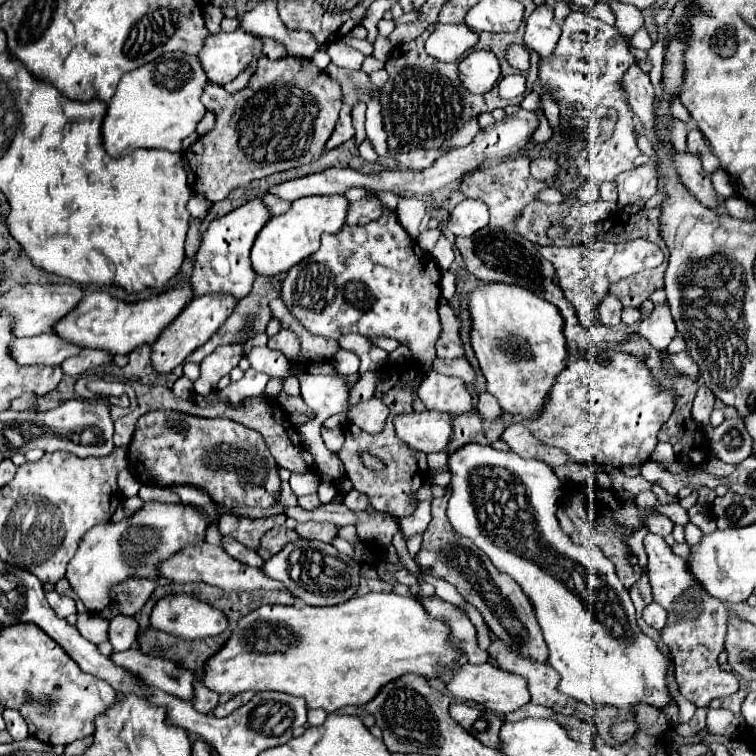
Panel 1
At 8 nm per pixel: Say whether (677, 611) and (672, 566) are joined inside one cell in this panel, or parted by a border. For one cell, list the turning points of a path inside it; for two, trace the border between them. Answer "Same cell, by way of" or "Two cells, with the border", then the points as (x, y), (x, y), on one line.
Same cell, by way of (668, 606)

